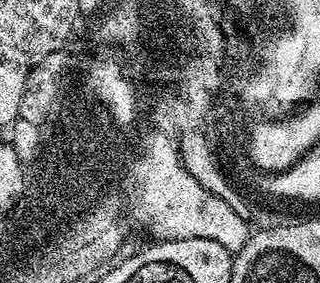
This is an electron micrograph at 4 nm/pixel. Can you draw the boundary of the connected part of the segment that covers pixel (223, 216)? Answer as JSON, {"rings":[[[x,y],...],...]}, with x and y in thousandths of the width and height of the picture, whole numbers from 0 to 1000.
{"rings":[[[481,470],[456,498],[444,537],[428,544],[438,580],[422,611],[422,654],[400,671],[400,767],[447,795],[484,855],[559,852],[563,845],[656,845],[688,859],[725,901],[781,841],[788,799],[728,739],[716,710],[684,700],[669,714],[653,686],[600,661],[600,618],[559,569],[547,502],[506,470]]]}

